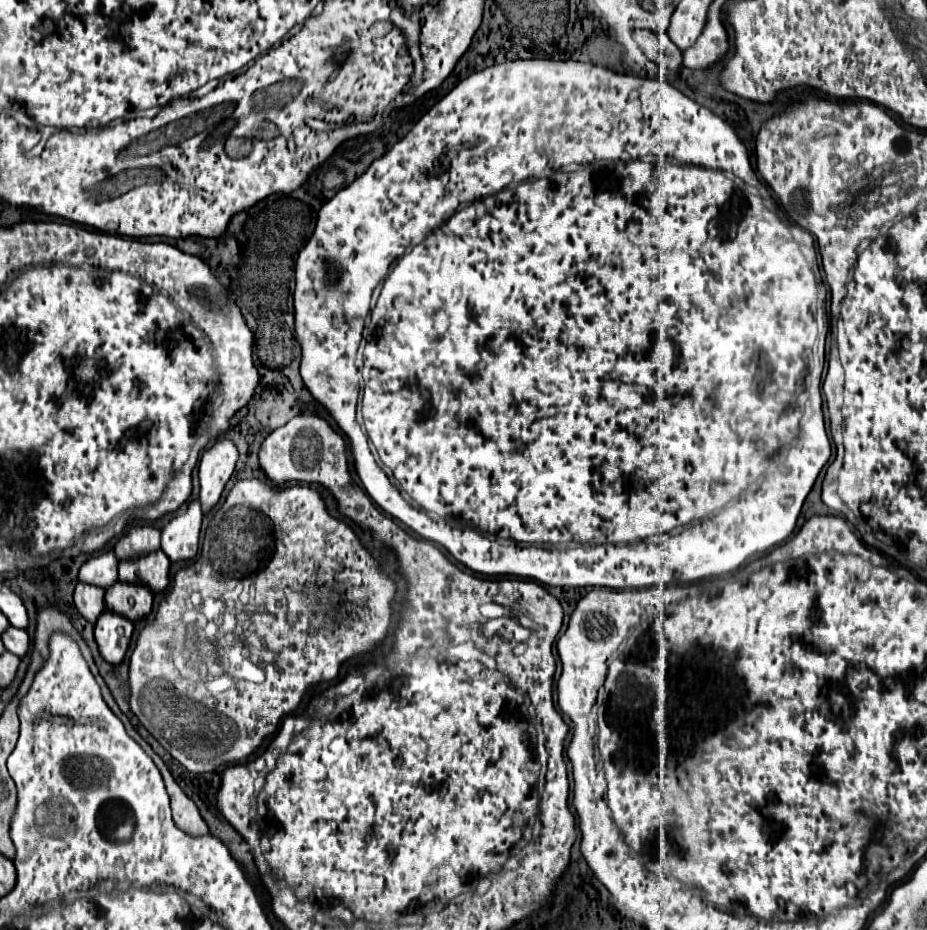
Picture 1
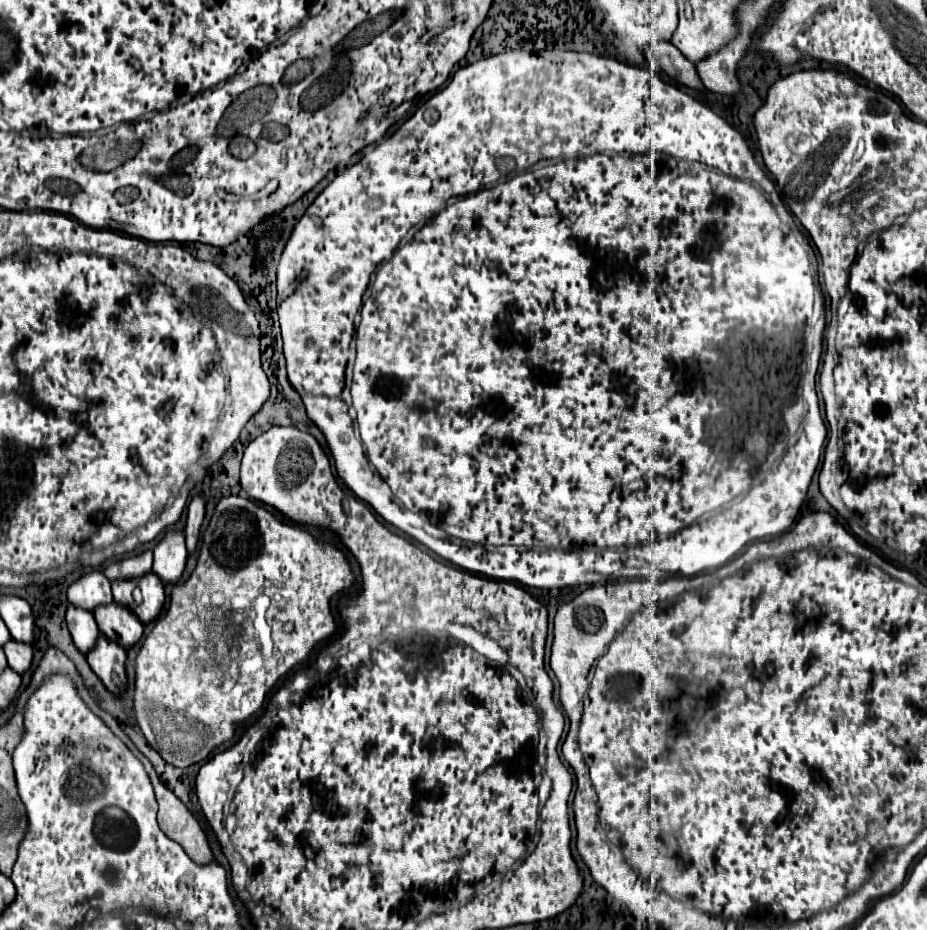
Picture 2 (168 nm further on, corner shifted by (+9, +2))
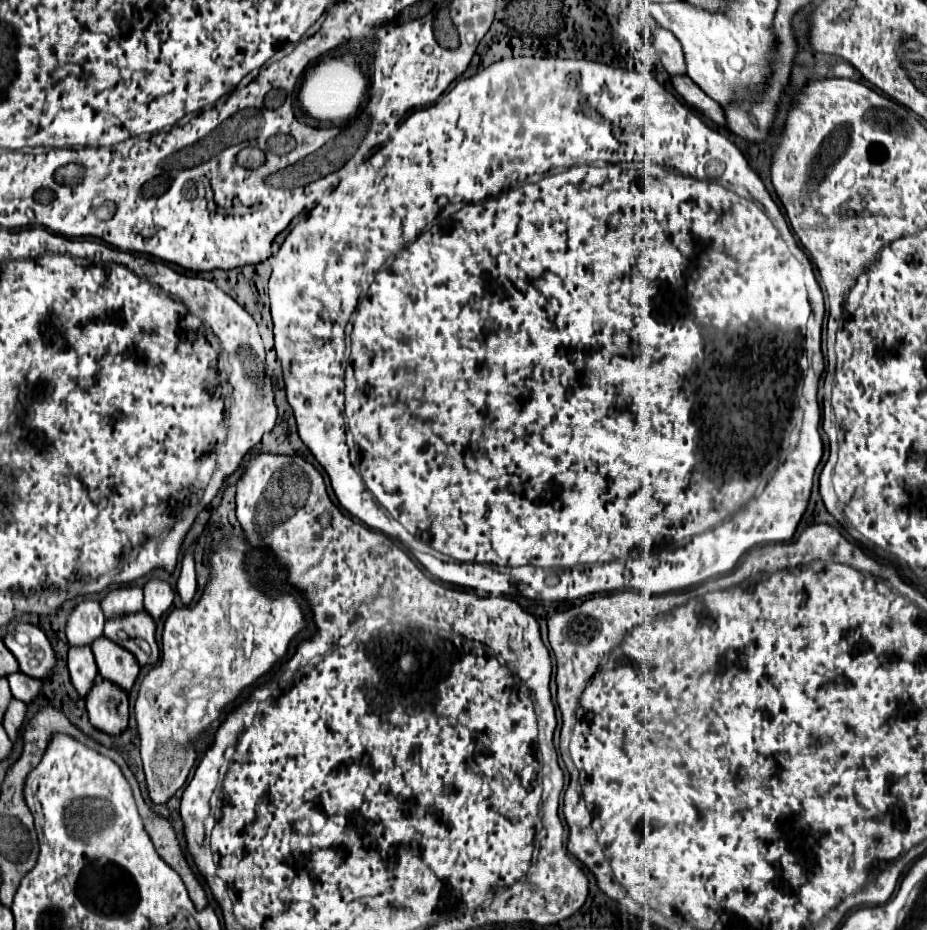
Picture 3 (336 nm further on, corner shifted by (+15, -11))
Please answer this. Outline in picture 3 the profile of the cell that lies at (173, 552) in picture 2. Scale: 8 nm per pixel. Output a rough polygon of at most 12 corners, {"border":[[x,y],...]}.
{"border":[[166,580],[144,586],[144,610],[158,620],[174,600]]}

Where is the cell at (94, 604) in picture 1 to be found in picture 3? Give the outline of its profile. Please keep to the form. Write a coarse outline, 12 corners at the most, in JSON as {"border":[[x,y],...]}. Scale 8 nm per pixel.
{"border":[[70,646],[68,670],[80,696],[98,666],[90,646]]}

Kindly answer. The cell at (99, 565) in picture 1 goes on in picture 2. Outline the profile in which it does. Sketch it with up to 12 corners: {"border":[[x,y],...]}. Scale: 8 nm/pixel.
{"border":[[86,573],[68,587],[68,601],[86,611],[112,601],[110,581]]}

